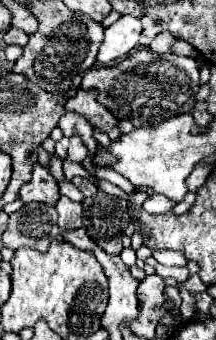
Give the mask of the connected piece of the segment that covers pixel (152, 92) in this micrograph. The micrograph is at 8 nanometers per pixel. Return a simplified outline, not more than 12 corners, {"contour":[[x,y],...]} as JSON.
{"contour":[[143,48],[81,88],[135,128],[193,110],[199,64]]}

